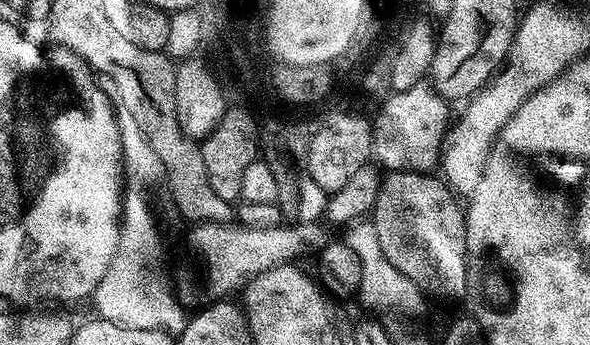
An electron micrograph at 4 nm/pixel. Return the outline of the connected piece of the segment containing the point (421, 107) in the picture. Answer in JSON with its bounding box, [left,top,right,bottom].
[371,84,449,174]

